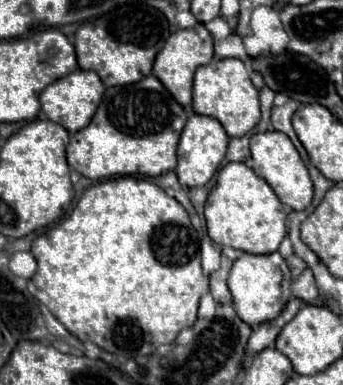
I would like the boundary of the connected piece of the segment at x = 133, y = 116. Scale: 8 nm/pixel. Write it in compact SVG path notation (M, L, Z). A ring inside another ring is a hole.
M153 75L131 85L109 87L91 123L71 135L67 145L67 163L89 179L113 175L157 177L175 169L175 151L185 121L185 109L173 103L171 93ZM175 115L179 115L179 119L175 119Z

